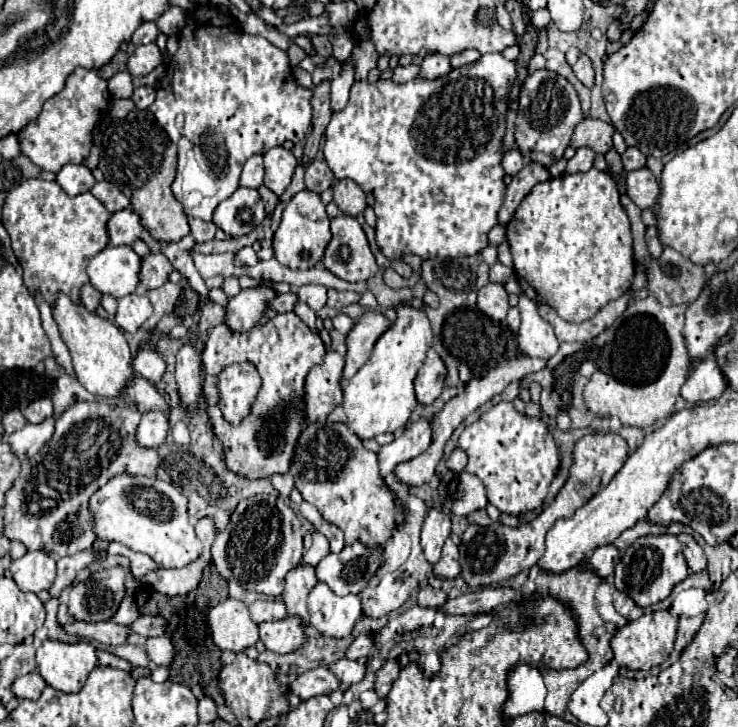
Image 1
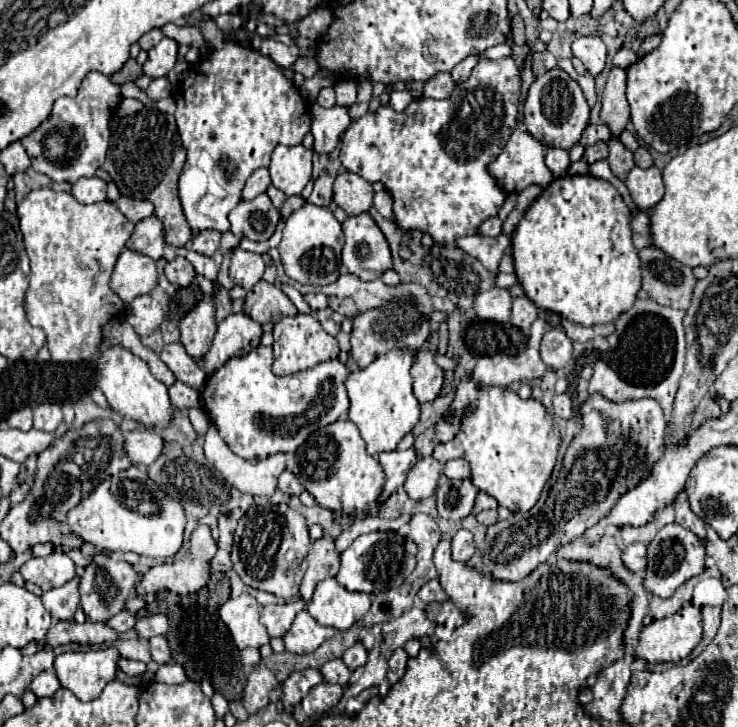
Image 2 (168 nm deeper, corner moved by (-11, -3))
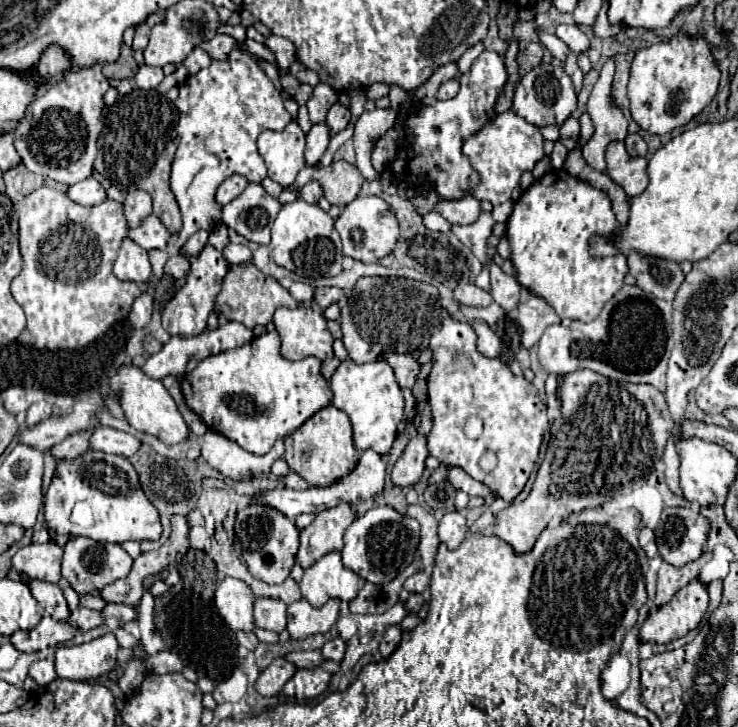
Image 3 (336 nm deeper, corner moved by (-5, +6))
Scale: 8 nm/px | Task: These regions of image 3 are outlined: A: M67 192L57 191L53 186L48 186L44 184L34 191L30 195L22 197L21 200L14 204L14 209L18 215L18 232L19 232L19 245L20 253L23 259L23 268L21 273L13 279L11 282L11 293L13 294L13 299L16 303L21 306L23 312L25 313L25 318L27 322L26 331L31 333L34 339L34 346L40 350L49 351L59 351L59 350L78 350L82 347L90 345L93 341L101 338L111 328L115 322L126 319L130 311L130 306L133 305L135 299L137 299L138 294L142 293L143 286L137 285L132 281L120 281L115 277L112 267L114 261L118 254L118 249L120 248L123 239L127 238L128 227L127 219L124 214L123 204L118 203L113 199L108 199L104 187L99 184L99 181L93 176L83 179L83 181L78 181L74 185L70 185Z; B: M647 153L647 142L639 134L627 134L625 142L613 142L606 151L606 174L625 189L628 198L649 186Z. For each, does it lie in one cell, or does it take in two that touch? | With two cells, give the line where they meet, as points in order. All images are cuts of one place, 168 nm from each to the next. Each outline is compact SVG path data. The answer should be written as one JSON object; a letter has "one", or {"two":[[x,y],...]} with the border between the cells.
{"A":{"two":[[67,192],[73,200],[85,206],[97,204],[106,198]]},"B":{"two":[[624,142],[625,149],[632,156],[646,156]]}}

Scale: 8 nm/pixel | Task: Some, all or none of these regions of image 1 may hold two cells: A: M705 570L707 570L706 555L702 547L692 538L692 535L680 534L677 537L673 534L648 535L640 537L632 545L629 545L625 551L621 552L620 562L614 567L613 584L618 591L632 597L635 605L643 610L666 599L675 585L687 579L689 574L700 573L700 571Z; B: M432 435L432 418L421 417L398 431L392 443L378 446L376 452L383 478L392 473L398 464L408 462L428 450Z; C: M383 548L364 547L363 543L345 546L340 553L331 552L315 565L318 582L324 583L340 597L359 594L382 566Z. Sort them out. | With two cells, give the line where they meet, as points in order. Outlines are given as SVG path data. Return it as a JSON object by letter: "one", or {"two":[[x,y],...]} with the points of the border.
{"A":{"two":[[677,537],[683,555],[689,573]]},"B":"one","C":"one"}

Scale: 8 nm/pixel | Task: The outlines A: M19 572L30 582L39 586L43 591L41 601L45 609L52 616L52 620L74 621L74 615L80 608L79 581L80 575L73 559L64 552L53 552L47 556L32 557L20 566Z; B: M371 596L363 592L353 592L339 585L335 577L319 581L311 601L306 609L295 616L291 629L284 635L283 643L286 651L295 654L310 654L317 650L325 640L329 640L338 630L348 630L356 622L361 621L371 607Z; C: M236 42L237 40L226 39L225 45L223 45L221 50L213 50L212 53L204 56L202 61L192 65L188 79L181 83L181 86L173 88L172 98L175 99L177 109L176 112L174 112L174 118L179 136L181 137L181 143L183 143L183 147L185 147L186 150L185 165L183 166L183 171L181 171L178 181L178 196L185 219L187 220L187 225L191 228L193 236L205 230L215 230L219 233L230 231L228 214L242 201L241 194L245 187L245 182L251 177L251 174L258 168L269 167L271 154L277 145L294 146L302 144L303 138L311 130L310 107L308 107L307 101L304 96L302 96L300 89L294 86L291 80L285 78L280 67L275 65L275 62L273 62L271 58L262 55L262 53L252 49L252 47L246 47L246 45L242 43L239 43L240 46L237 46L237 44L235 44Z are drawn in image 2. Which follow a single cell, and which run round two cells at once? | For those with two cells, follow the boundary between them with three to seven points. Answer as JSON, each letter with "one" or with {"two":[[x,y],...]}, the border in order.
{"A":{"two":[[78,575],[75,575],[58,587],[43,591]]},"B":{"two":[[306,609],[316,621],[322,625],[332,626],[337,630]]},"C":"one"}

